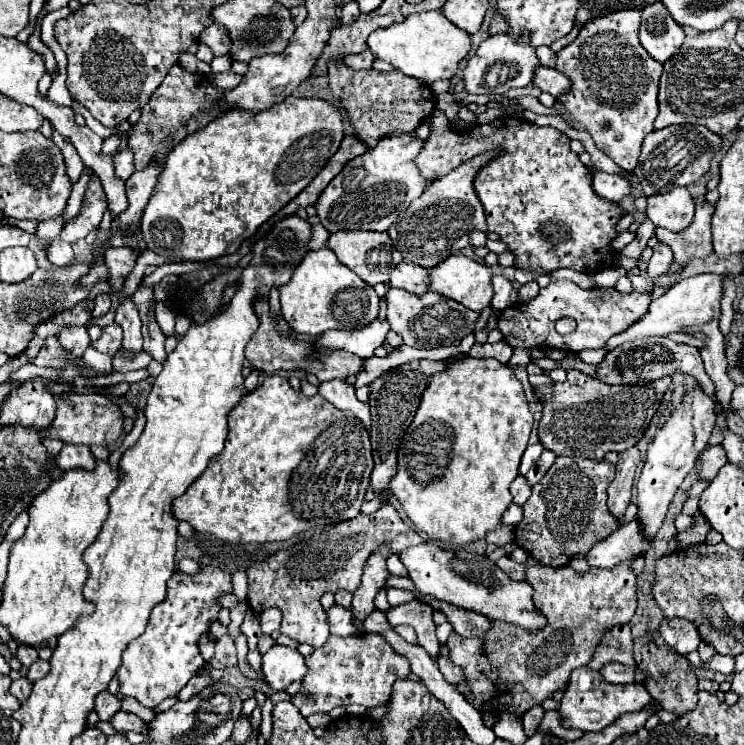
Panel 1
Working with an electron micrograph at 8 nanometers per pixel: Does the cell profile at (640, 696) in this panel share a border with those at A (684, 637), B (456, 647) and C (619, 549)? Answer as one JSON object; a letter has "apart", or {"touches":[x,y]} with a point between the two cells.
{"A":"apart","B":{"touches":[571,672]},"C":"apart"}

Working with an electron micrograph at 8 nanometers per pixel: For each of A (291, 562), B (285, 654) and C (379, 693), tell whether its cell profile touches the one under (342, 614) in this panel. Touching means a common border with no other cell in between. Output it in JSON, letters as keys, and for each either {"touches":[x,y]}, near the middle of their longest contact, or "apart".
{"A":{"touches":[328,622]},"B":"apart","C":{"touches":[340,635]}}

